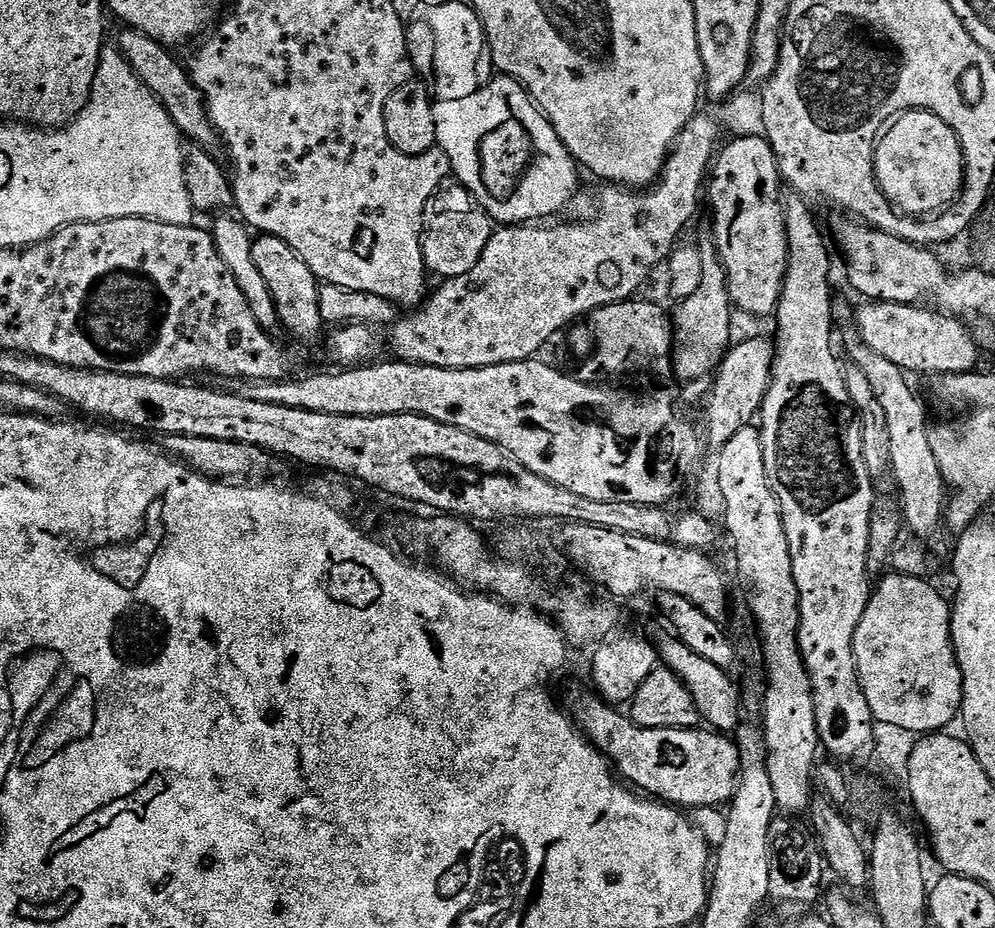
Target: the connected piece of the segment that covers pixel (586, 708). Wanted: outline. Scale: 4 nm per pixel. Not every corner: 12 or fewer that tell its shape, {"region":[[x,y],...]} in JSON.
{"region":[[589,692],[569,713],[627,783],[678,808],[719,807],[735,739],[639,727]]}

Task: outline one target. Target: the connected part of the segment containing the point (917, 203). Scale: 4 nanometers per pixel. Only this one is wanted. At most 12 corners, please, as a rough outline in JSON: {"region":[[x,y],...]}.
{"region":[[906,112],[877,141],[884,195],[917,218],[964,187],[957,135]]}

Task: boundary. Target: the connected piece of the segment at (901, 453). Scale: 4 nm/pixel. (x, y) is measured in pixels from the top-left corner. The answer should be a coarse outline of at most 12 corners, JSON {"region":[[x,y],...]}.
{"region":[[833,303],[842,344],[890,433],[898,508],[920,542],[942,528],[946,487],[926,410],[904,370],[871,350]]}

